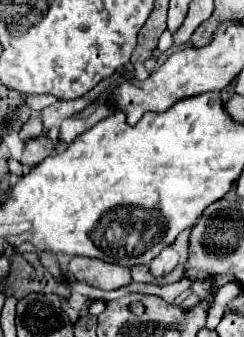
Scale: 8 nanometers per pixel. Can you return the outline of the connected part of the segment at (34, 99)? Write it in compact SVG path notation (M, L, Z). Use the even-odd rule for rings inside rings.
M32 95L26 98L26 104L32 112L40 112L40 110L44 110L44 106L52 105L57 101L58 99L52 95Z

